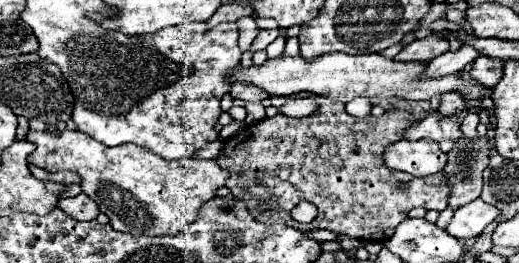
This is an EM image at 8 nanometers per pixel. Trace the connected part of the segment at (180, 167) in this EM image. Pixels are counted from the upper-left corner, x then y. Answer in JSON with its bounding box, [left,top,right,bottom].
[28,131,228,235]

